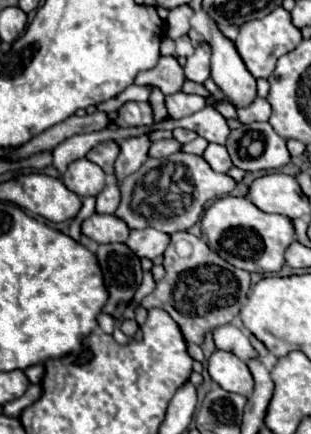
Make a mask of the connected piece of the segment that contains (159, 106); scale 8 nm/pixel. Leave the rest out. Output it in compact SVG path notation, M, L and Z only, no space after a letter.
M151 88L151 96L149 102L153 106L153 114L155 114L155 122L161 122L167 118L167 110L165 110L165 96L159 88Z

